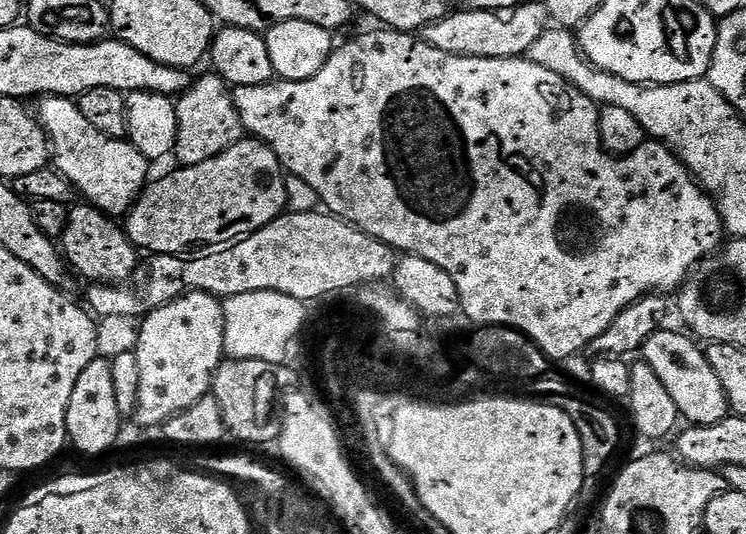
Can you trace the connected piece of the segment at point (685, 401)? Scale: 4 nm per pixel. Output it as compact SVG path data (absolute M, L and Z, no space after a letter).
M668 331L655 332L646 341L642 349L643 363L649 364L654 374L658 374L662 386L670 390L674 406L678 406L681 417L685 421L688 419L689 425L717 424L728 419L730 409L726 390L722 390L722 382L718 382L718 374L714 374L714 366L710 366L705 349L691 335L683 331L682 333Z

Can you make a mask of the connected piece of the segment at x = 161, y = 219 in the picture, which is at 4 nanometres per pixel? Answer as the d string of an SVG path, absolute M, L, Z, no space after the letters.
M255 138L238 141L230 146L230 150L222 150L218 158L206 158L206 162L198 166L180 166L175 170L177 172L161 180L153 179L140 193L139 200L132 205L132 211L126 217L126 235L137 249L149 248L149 253L158 256L179 256L195 244L227 246L274 222L284 215L288 207L286 169L272 147Z

